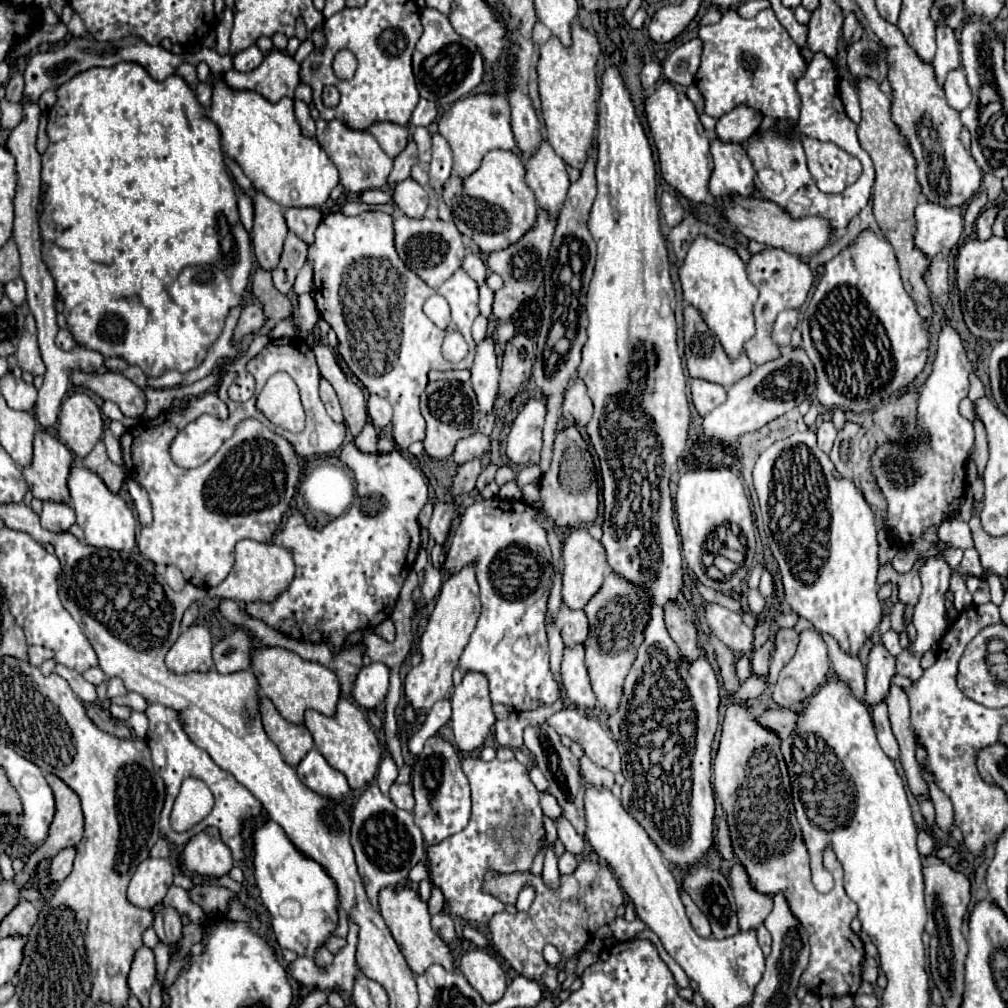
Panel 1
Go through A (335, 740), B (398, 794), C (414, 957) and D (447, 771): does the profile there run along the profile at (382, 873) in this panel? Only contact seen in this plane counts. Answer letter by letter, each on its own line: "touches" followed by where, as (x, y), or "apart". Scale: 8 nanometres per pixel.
A: touches (366, 786)
B: touches (396, 804)
C: touches (379, 891)
D: touches (419, 828)

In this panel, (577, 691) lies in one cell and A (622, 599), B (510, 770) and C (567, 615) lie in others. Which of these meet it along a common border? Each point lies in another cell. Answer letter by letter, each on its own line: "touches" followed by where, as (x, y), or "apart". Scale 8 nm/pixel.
A: touches (589, 677)
B: apart
C: touches (573, 647)

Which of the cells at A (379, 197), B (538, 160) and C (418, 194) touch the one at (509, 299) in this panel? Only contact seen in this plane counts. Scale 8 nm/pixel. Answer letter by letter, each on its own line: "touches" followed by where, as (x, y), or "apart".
A: apart
B: touches (547, 215)
C: apart

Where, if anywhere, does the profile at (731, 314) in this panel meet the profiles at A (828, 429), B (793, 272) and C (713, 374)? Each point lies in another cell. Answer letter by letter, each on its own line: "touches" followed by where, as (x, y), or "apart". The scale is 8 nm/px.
A: apart
B: touches (753, 305)
C: touches (714, 333)

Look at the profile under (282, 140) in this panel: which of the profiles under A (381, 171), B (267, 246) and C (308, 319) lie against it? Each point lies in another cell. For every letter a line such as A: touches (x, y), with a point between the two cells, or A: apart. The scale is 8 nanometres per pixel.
A: touches (328, 158)
B: touches (270, 198)
C: apart

